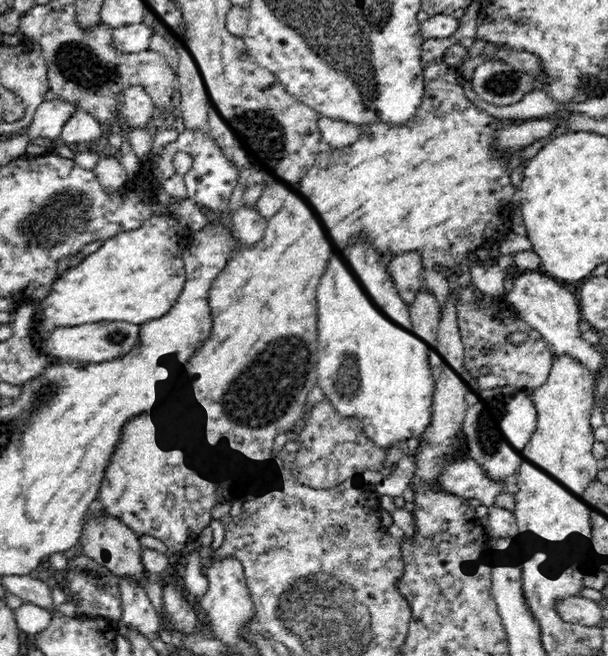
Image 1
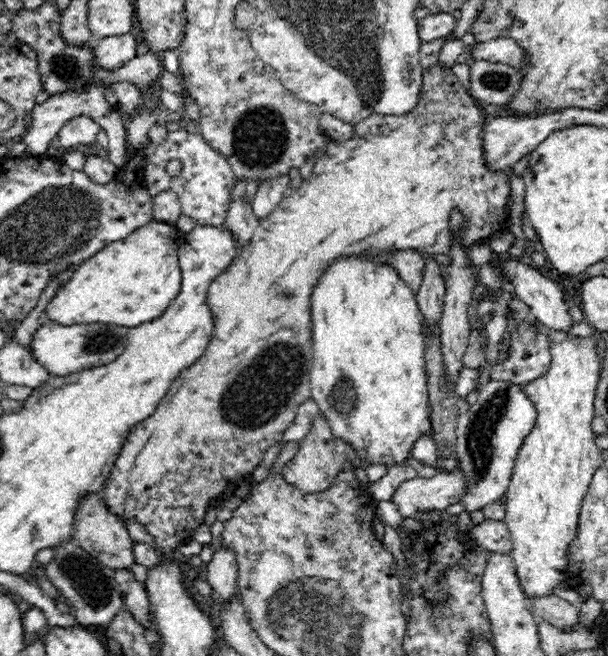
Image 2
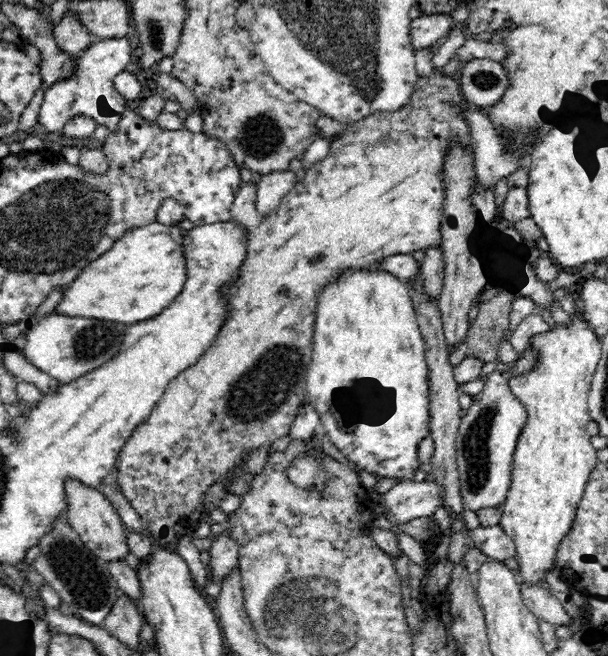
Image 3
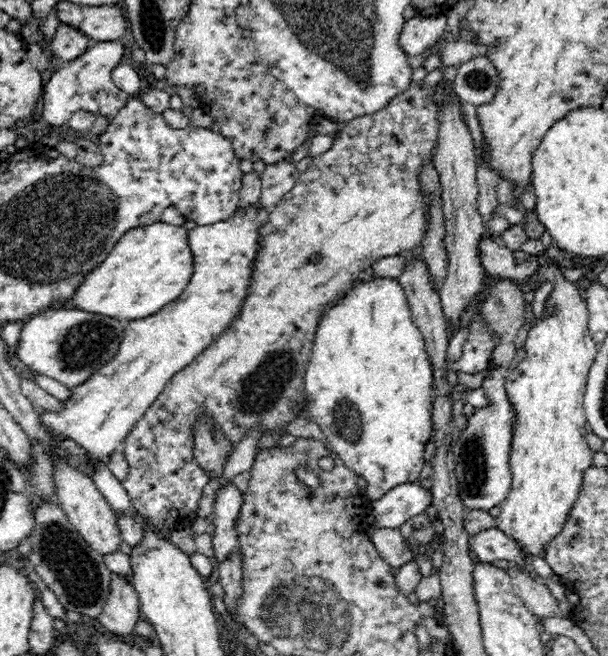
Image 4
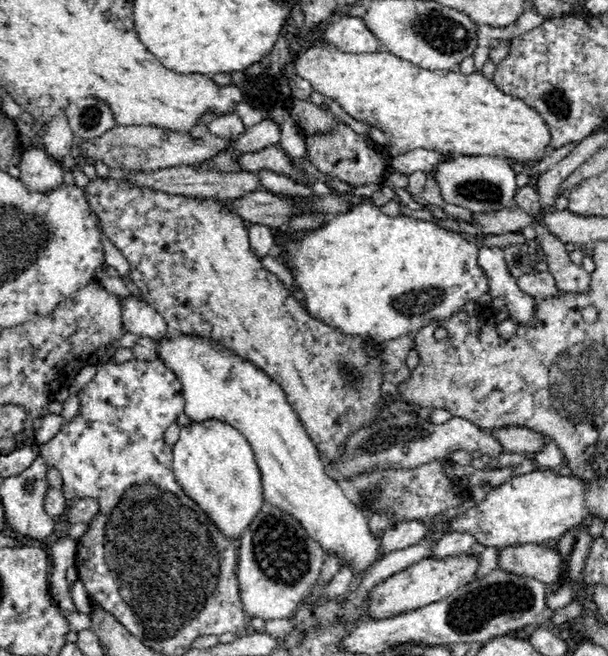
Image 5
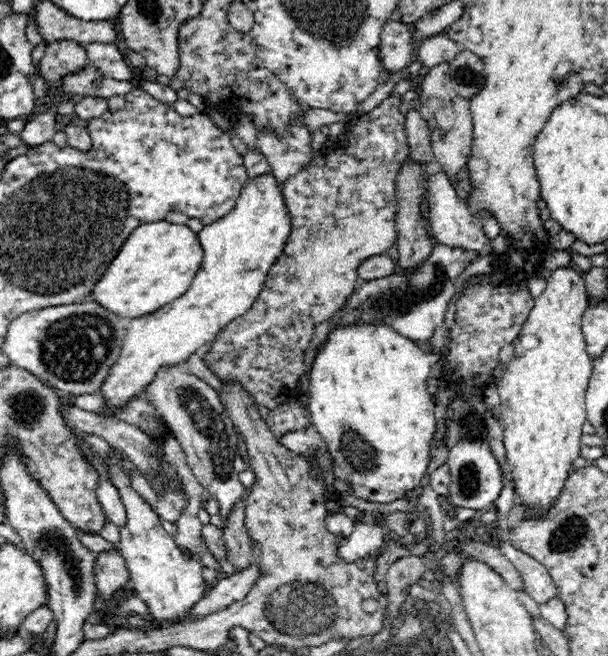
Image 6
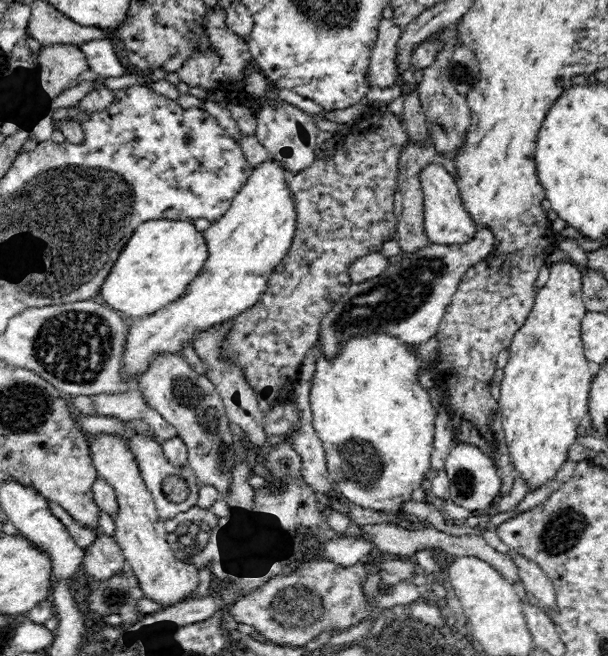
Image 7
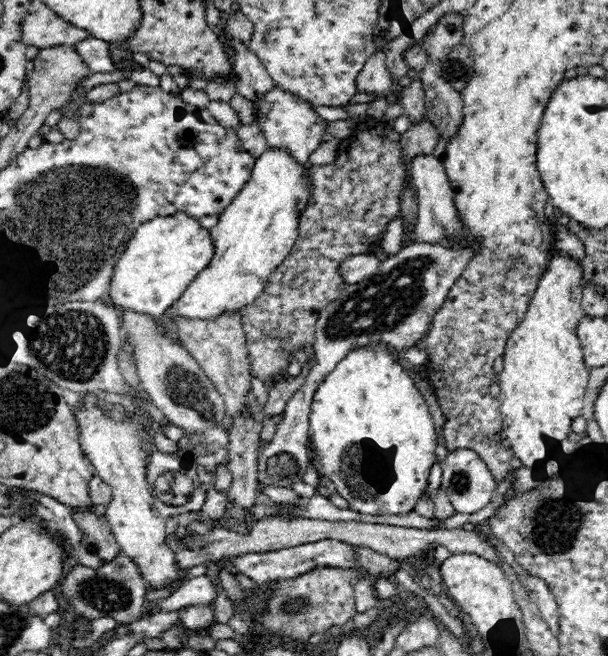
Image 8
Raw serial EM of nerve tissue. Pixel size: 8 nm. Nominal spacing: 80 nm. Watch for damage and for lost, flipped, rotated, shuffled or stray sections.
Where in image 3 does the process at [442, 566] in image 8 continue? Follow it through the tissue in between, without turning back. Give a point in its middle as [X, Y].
[514, 635]

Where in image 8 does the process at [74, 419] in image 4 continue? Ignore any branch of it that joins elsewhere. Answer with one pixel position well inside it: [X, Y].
[255, 235]

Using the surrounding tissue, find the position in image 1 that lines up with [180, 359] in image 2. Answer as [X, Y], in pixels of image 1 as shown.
[186, 354]

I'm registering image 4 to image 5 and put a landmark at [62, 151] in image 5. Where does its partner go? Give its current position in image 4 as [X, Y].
[433, 57]

